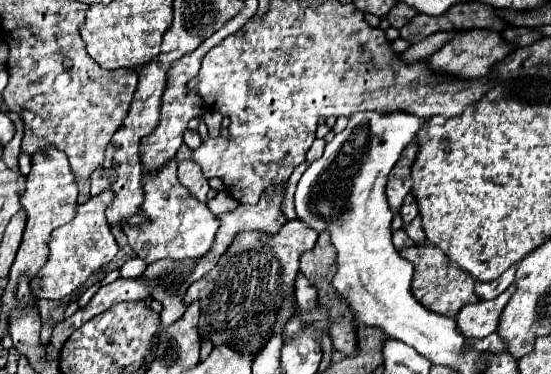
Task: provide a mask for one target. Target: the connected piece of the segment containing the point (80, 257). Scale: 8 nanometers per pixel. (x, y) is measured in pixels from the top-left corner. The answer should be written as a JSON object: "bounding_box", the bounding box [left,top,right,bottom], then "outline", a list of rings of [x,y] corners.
{"bounding_box":[30,191,118,299],"outline":[[[112,191],[90,197],[84,205],[76,207],[76,217],[70,223],[52,231],[48,241],[48,261],[38,271],[38,277],[30,283],[30,289],[36,291],[38,299],[64,299],[74,289],[78,289],[96,269],[108,265],[114,259],[118,253],[118,243],[104,217],[104,211],[112,199]]]}

